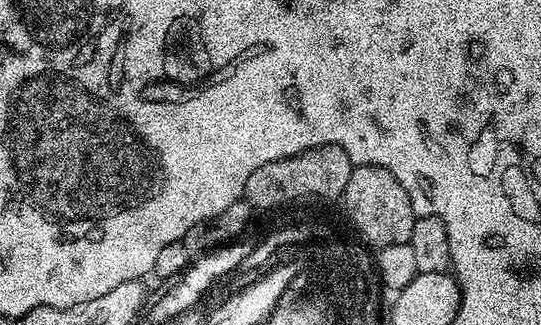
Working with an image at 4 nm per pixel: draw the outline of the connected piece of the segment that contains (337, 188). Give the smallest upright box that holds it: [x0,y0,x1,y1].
[243,146,353,211]

